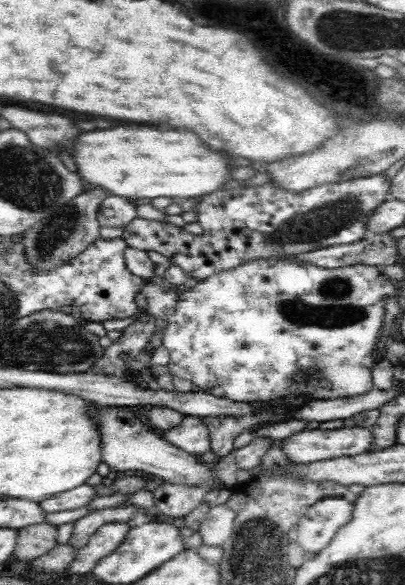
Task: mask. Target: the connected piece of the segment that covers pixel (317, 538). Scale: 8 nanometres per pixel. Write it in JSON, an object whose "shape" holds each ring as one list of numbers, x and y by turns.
{"shape":[[343,497,321,499,299,520,296,541,305,552,318,554,330,543,338,529,350,523,353,515,354,503]]}

